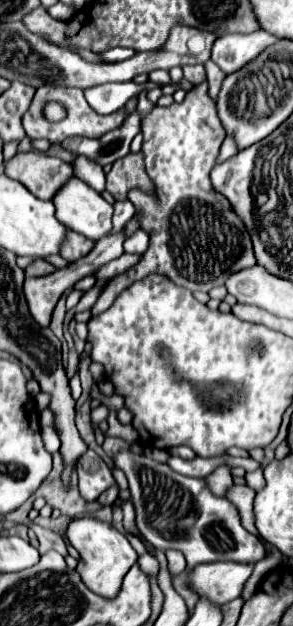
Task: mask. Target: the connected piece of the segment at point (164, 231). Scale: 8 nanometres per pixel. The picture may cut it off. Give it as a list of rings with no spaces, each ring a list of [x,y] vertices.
[[[207,82],[193,86],[181,104],[155,106],[143,120],[141,132],[145,168],[157,186],[157,198],[141,190],[131,190],[129,200],[135,204],[135,212],[143,212],[143,230],[149,234],[149,248],[133,268],[113,276],[105,284],[91,308],[93,314],[107,310],[121,290],[151,272],[165,274],[191,292],[209,292],[225,284],[233,272],[253,266],[253,246],[243,222],[231,210],[227,198],[215,192],[209,182],[209,172],[215,166],[225,132],[217,118],[215,102],[207,92]]]

